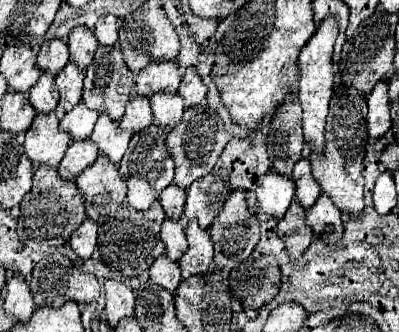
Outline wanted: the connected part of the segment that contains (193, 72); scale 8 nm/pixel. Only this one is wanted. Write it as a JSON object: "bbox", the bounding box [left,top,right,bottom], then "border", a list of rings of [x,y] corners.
{"bbox":[179,68,207,106],"border":[[[187,68],[185,76],[181,80],[179,86],[179,94],[185,98],[185,106],[195,106],[195,104],[203,104],[205,102],[205,94],[207,94],[207,86],[203,84],[197,68]]]}

